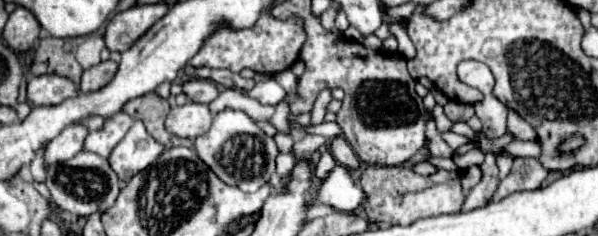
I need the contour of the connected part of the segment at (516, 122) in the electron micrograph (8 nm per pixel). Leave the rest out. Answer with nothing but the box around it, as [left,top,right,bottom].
[508,113,536,141]

